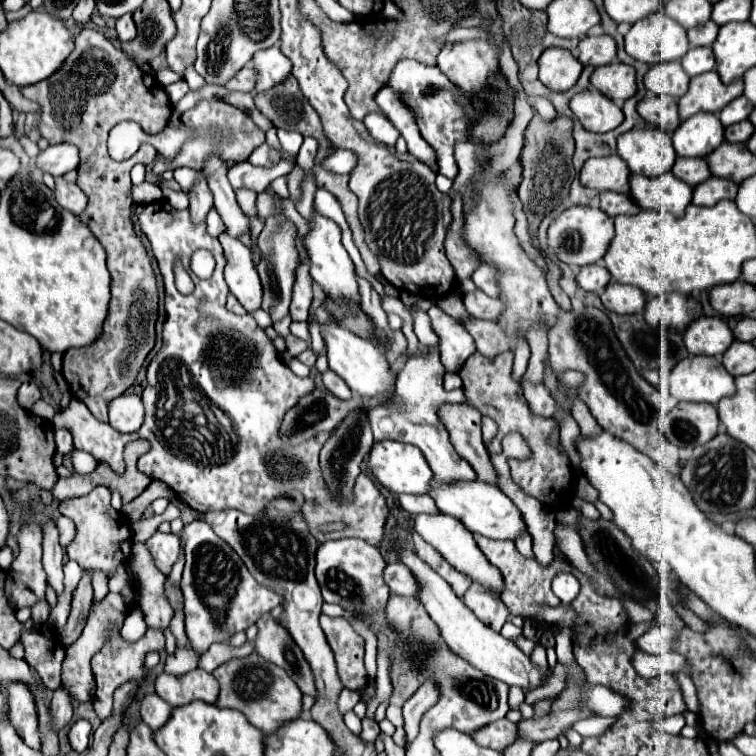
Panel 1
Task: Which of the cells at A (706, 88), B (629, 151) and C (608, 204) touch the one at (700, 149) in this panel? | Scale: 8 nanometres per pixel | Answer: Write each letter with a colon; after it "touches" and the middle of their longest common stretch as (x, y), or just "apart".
A: touches (698, 113)
B: touches (673, 147)
C: apart

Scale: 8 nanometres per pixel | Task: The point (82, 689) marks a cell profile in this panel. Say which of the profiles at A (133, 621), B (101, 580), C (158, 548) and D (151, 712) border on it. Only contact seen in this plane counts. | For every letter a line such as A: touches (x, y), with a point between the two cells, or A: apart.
A: touches (124, 619)
B: touches (101, 599)
C: apart
D: apart

